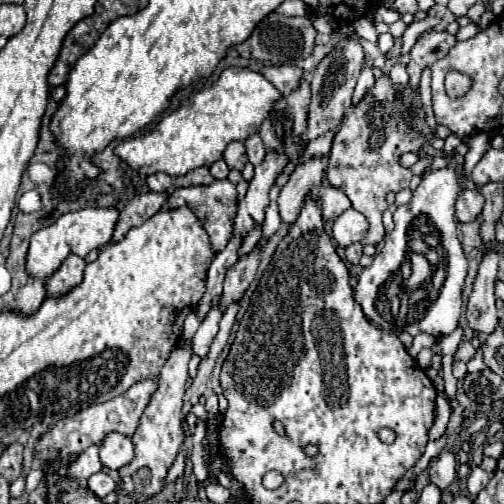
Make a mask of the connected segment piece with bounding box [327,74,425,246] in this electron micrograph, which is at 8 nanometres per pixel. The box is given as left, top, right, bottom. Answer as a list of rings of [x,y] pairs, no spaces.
[[[383,74],[381,78],[375,80],[375,86],[367,90],[361,102],[357,102],[345,114],[333,138],[327,180],[331,186],[343,190],[351,200],[351,206],[367,218],[369,232],[361,240],[363,246],[365,244],[375,246],[385,238],[385,228],[381,224],[381,216],[387,210],[385,196],[389,192],[399,192],[407,188],[411,182],[413,174],[409,168],[403,168],[399,164],[399,158],[405,152],[419,152],[421,146],[425,144],[423,134],[413,130],[407,122],[407,118],[413,114],[415,110],[409,108],[403,98],[399,98],[397,86],[391,82],[387,74]]]

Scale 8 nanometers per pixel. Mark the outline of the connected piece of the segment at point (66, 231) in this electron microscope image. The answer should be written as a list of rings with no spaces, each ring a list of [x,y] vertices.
[[[83,208],[63,214],[57,222],[31,236],[31,246],[27,254],[27,272],[31,276],[47,280],[69,254],[77,254],[85,258],[91,250],[105,246],[113,236],[119,214],[121,212],[117,208]]]

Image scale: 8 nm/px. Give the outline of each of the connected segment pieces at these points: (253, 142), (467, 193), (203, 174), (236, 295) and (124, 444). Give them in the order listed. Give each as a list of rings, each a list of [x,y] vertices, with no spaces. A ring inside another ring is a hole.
[[[251,134],[247,140],[245,140],[245,148],[247,148],[247,156],[249,156],[249,162],[253,164],[253,166],[257,166],[261,160],[263,160],[263,156],[265,156],[265,146],[263,146],[263,140],[261,140],[261,136],[259,134]]]
[[[465,188],[455,202],[455,216],[459,222],[473,222],[483,210],[483,194],[477,188]]]
[[[195,168],[185,176],[175,178],[175,188],[183,188],[183,186],[195,186],[195,184],[211,184],[213,178],[209,174],[209,168]]]
[[[253,250],[245,258],[239,258],[235,262],[235,266],[231,266],[227,270],[223,294],[221,294],[221,310],[227,310],[227,306],[231,306],[243,298],[245,290],[249,288],[249,284],[255,278],[257,266],[259,266],[259,252]]]
[[[107,434],[107,438],[99,446],[99,456],[103,466],[107,466],[109,470],[119,470],[133,460],[133,444],[123,434]]]

